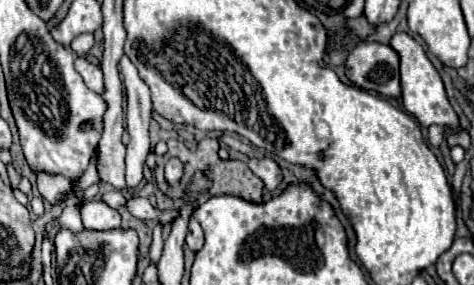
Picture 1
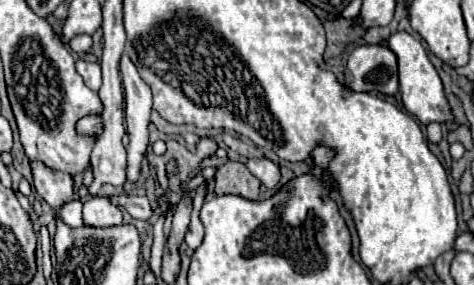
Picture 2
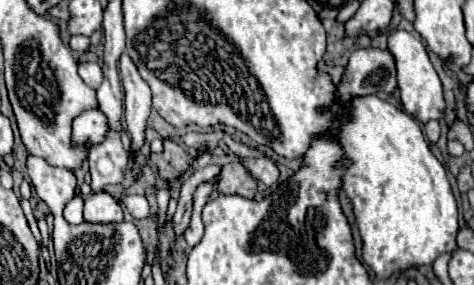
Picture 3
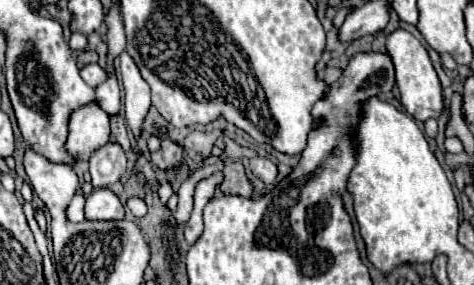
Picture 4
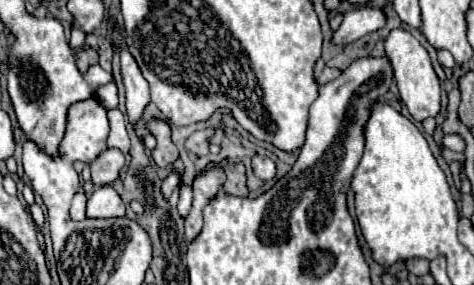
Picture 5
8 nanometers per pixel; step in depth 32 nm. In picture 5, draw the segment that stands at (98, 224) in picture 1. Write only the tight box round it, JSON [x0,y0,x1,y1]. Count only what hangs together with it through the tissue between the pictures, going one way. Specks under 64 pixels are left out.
[88,186,126,218]

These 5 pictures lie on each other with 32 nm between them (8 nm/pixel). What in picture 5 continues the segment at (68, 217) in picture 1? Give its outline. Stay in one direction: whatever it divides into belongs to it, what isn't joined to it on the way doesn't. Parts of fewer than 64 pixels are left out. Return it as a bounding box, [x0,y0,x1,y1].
[70,192,86,220]

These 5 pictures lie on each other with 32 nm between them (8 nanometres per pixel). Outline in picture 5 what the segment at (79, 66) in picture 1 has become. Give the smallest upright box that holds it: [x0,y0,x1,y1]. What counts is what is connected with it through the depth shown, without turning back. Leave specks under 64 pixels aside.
[84,66,114,88]

